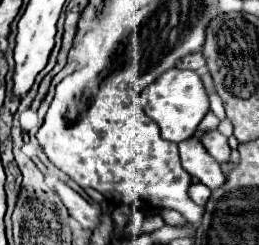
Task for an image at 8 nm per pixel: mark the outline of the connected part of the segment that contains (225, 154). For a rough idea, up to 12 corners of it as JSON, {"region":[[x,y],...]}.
{"region":[[217,130],[201,138],[205,150],[225,164],[231,158],[231,146]]}

